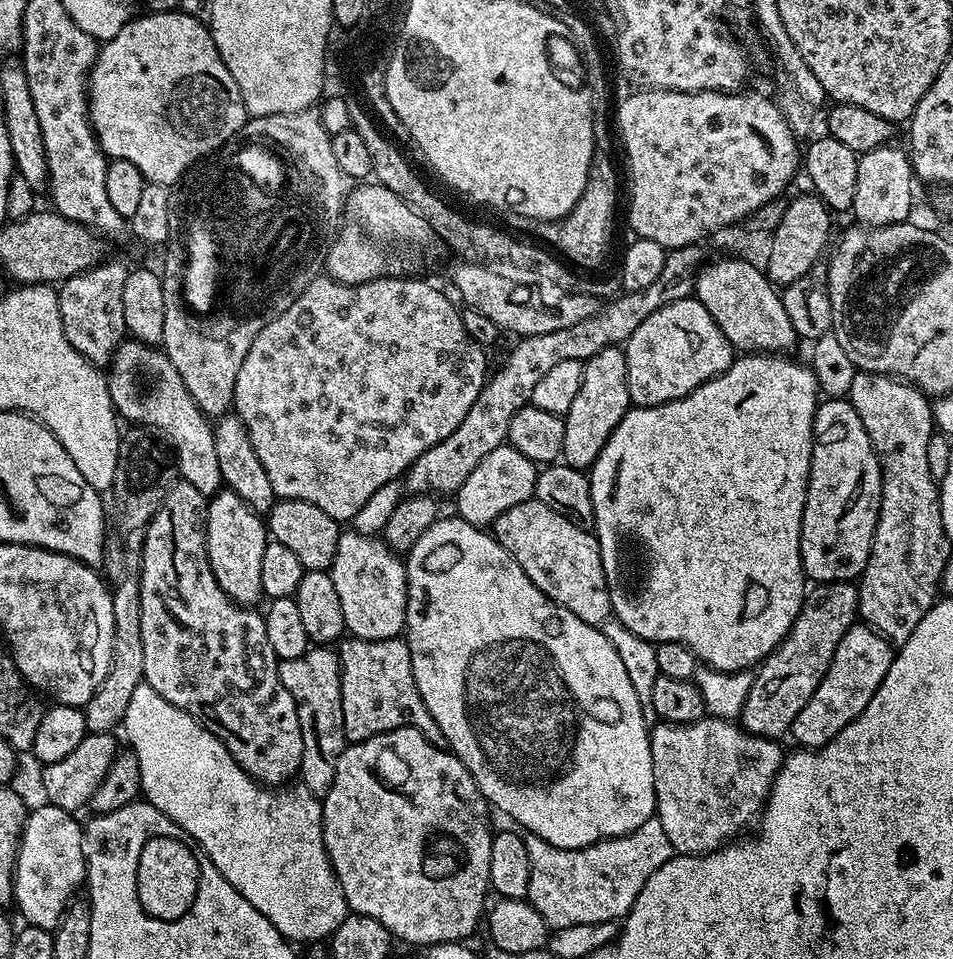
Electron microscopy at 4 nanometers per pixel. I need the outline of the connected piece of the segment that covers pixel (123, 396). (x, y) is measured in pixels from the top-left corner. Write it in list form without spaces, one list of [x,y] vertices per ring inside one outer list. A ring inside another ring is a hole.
[[[133,340],[120,344],[108,367],[108,389],[117,413],[125,421],[128,419],[129,423],[160,430],[166,439],[173,440],[171,451],[178,461],[178,472],[183,483],[194,486],[205,498],[211,498],[221,491],[213,427],[194,402],[181,375],[163,349]]]

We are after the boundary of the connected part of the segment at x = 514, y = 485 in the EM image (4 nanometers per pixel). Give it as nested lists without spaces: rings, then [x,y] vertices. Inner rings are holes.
[[[505,442],[486,454],[454,493],[455,511],[461,520],[477,526],[492,526],[506,510],[533,499],[538,466],[526,454]]]

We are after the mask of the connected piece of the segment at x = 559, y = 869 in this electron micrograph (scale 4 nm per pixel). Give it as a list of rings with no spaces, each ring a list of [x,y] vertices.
[[[655,818],[642,822],[638,830],[628,836],[615,836],[609,840],[599,840],[585,848],[566,850],[558,846],[550,846],[542,838],[531,834],[524,836],[526,854],[530,858],[530,886],[526,900],[545,920],[549,929],[555,930],[566,926],[586,926],[598,922],[619,921],[628,915],[634,906],[642,886],[658,870],[658,866],[672,859],[674,853],[670,846],[670,838],[666,838],[666,830],[662,830],[662,822]]]

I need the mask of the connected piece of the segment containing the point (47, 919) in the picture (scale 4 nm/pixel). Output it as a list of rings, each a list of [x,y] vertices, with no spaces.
[[[47,802],[41,808],[33,807],[24,824],[20,849],[16,855],[14,878],[14,908],[24,915],[23,923],[33,928],[52,932],[62,914],[81,891],[88,874],[84,857],[84,829],[73,813]]]

